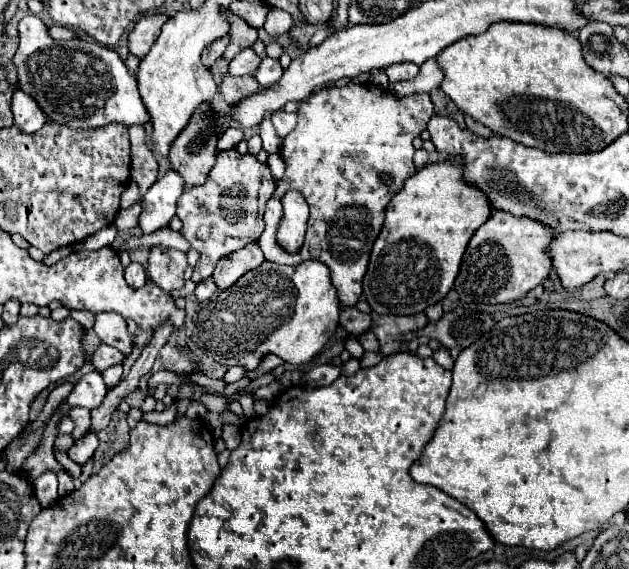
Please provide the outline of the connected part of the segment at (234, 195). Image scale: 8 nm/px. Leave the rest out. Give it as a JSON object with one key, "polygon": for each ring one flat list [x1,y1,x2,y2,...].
{"polygon":[[224,150,216,156,216,164,210,170,206,182,202,186,196,186,192,190,186,190,180,200,178,200,178,218,182,220,182,236,192,244,192,248,196,248,200,252,200,260,194,268,194,276,192,282,202,282,206,278,212,276,216,262,222,256,228,256,240,248,244,248,250,242,256,242,260,238,260,232,264,230,264,206,270,200,272,192,276,188,276,182,270,174,270,168,266,164,260,164,254,156,250,154,240,154,238,150]]}

